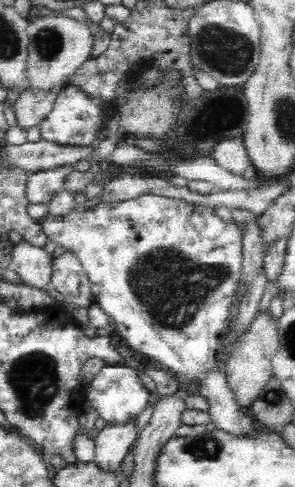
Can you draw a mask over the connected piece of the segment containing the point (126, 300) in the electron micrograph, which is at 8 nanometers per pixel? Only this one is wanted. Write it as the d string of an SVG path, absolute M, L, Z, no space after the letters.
M140 195L137 199L127 199L127 201L112 201L111 203L100 202L87 211L73 210L68 216L58 218L51 214L42 223L45 234L55 243L63 245L66 249L72 247L75 253L78 253L83 269L87 272L91 282L91 291L96 303L110 317L112 327L115 328L118 340L122 340L133 352L142 352L145 360L154 359L163 366L168 367L170 371L185 375L189 382L195 382L200 387L200 394L207 402L207 413L210 419L216 424L216 428L222 431L233 433L248 433L252 431L252 427L256 428L256 423L249 414L239 407L235 401L234 391L229 387L227 379L227 364L231 354L227 353L227 337L230 334L232 321L235 317L235 305L239 301L240 277L242 274L242 244L244 237L244 228L241 223L234 218L225 222L221 217L217 216L214 208L203 207L182 199L173 199L160 195Z

